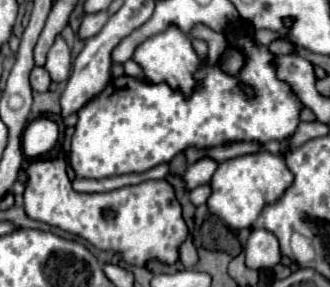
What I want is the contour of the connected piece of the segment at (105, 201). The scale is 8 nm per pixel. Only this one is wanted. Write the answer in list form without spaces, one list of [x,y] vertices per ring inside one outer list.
[[[64,153],[54,161],[32,161],[26,175],[24,207],[28,217],[80,235],[98,249],[112,249],[130,265],[142,267],[150,259],[162,263],[178,259],[178,247],[188,237],[188,227],[174,189],[166,181],[144,181],[108,193],[76,193],[66,175]]]

